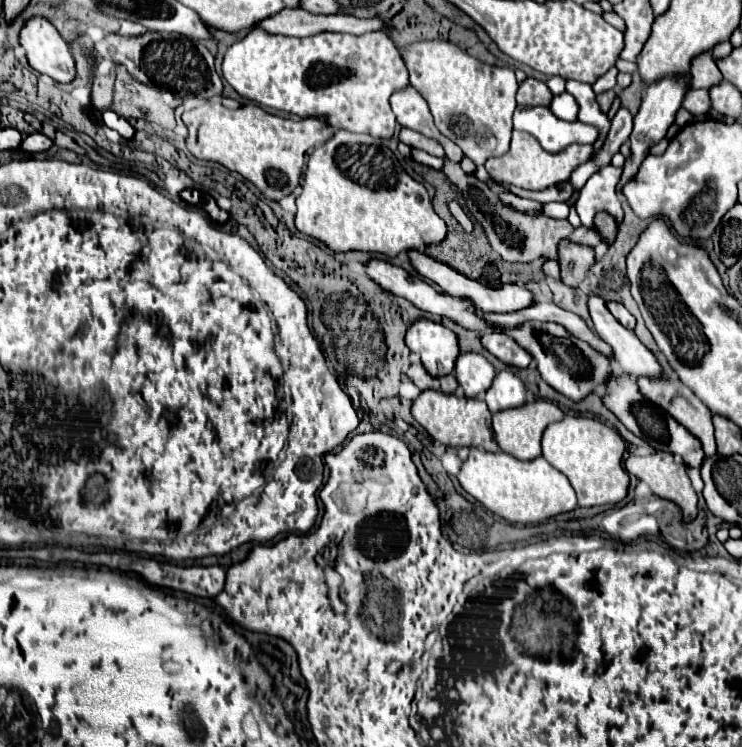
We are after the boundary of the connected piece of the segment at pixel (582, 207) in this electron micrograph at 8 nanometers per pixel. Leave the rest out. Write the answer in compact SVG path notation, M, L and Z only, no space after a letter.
M603 166L599 168L581 188L579 198L575 200L575 208L577 214L581 218L583 226L595 226L595 214L599 212L607 212L615 218L615 222L621 226L623 222L623 208L621 202L617 198L617 184L621 180L623 168L615 168L615 166Z

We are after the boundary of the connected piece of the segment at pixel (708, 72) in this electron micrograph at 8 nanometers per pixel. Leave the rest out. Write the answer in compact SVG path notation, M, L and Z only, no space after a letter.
M701 52L691 60L691 76L691 88L707 88L707 84L717 84L723 78L711 52Z

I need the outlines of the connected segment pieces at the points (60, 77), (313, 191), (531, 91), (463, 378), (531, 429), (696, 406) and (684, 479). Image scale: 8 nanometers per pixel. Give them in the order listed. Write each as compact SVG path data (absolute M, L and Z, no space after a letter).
M31 16L19 32L19 44L25 48L27 60L37 72L57 82L71 82L75 78L75 62L69 44L47 18Z
M337 130L335 136L325 142L325 146L319 146L311 152L309 168L303 176L301 194L297 198L295 224L299 232L319 238L335 252L365 250L373 254L383 254L387 258L393 258L403 250L421 250L423 246L437 244L447 234L445 222L433 210L427 188L403 170L403 166L399 164L395 154L383 144L383 140L349 130Z
M525 78L517 90L517 106L531 108L531 106L549 106L551 104L551 90L545 82L535 78Z
M467 352L459 354L455 362L455 378L467 398L477 398L483 396L485 390L491 386L495 370L481 354Z
M533 400L533 402L525 402L523 406L517 408L507 408L501 410L493 416L493 432L497 438L497 444L503 452L513 454L519 460L533 460L537 456L541 456L541 434L543 430L551 424L551 422L559 422L563 420L563 410L549 402L549 400Z
M637 378L635 384L649 402L663 408L693 436L701 440L705 456L717 454L713 422L711 422L713 414L689 388L685 388L679 380L669 380L669 378L663 380L663 384L651 384L651 380Z
M655 452L649 456L629 456L625 468L629 474L647 482L657 496L675 502L683 510L685 522L697 516L697 494L691 486L687 466L677 462L673 454Z

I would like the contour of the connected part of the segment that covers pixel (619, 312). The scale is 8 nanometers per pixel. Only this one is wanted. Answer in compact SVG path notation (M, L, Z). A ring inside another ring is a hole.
M607 302L607 308L611 310L611 314L613 314L625 328L629 328L629 330L635 328L635 318L633 318L633 314L631 314L621 302Z

